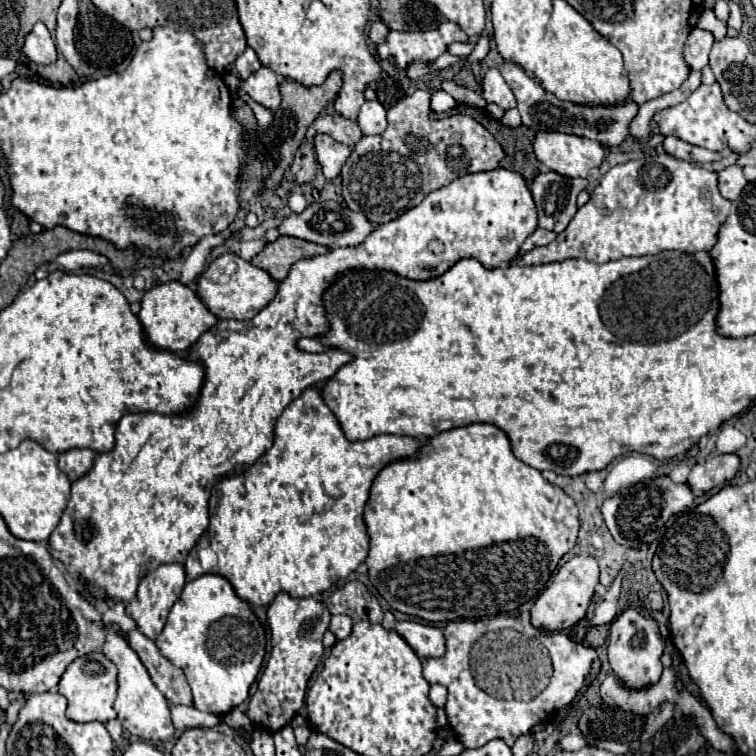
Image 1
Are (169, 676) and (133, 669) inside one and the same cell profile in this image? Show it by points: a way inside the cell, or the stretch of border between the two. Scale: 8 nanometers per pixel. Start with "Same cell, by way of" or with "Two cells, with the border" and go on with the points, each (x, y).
Two cells, with the border (121, 632), (127, 644), (136, 652), (144, 667), (146, 667), (154, 685), (168, 699), (169, 704)

